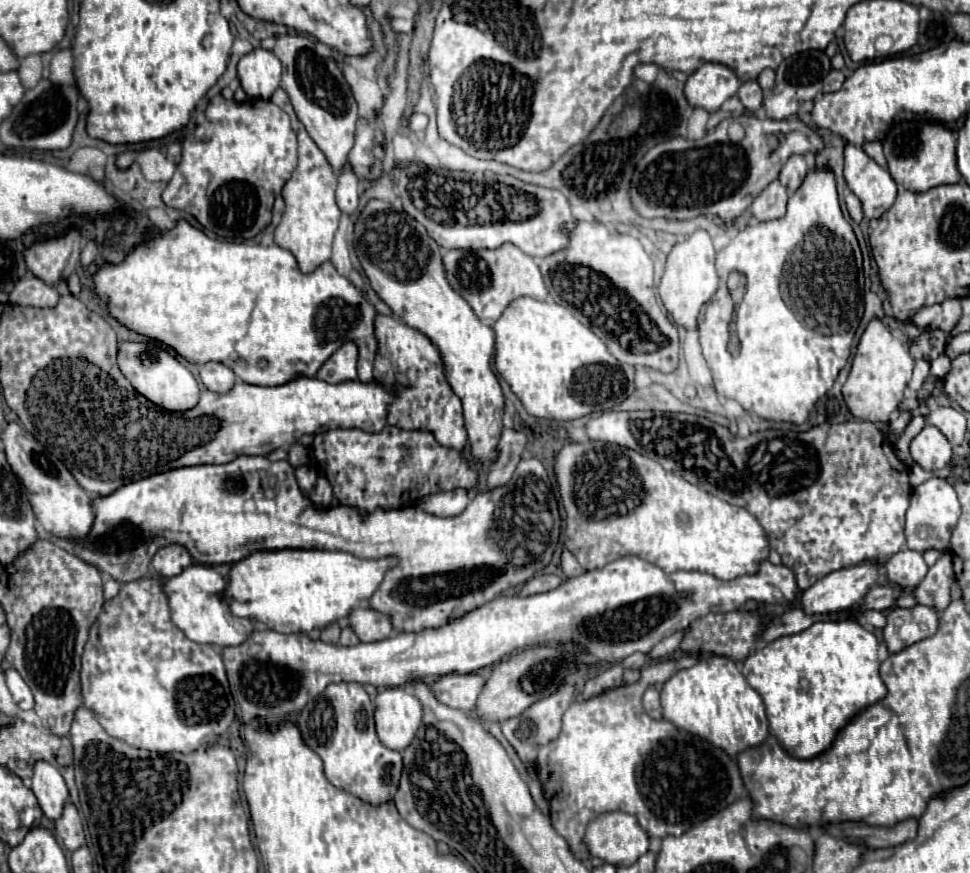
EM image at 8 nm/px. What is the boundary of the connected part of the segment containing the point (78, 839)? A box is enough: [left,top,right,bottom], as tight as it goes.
[54,804,86,852]

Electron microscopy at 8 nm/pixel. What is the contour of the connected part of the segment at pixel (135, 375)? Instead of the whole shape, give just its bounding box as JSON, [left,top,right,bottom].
[118,342,200,412]

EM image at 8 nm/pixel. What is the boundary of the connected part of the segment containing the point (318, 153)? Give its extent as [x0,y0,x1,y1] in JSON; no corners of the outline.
[270,88,340,274]

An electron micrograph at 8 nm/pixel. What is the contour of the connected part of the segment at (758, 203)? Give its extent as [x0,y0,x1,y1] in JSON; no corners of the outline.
[750,180,786,220]

